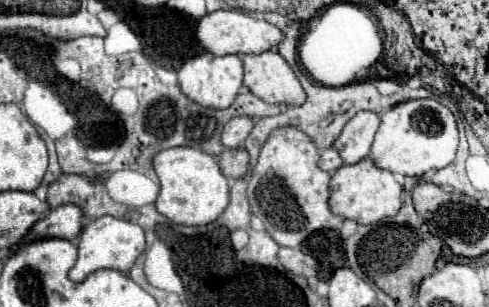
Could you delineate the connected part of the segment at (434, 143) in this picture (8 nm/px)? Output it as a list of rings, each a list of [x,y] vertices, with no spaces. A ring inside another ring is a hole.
[[[409,100],[401,102],[381,114],[381,124],[371,146],[371,160],[375,166],[397,176],[411,176],[419,182],[426,173],[449,166],[457,150],[457,122],[451,110],[437,100]]]

